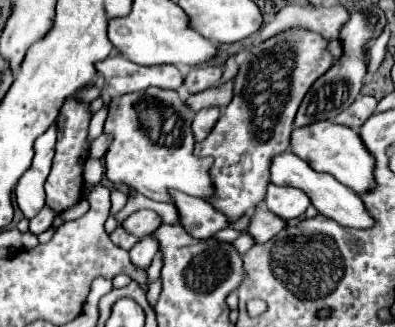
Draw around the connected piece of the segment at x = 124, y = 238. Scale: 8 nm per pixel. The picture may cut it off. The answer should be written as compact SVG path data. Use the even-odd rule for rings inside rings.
M117 226L115 228L115 232L111 234L111 240L113 240L113 244L115 246L119 246L119 248L123 248L123 250L131 250L133 248L133 244L137 244L139 242L139 238L137 236L133 236L133 234L129 234L125 228L121 228L121 226Z

